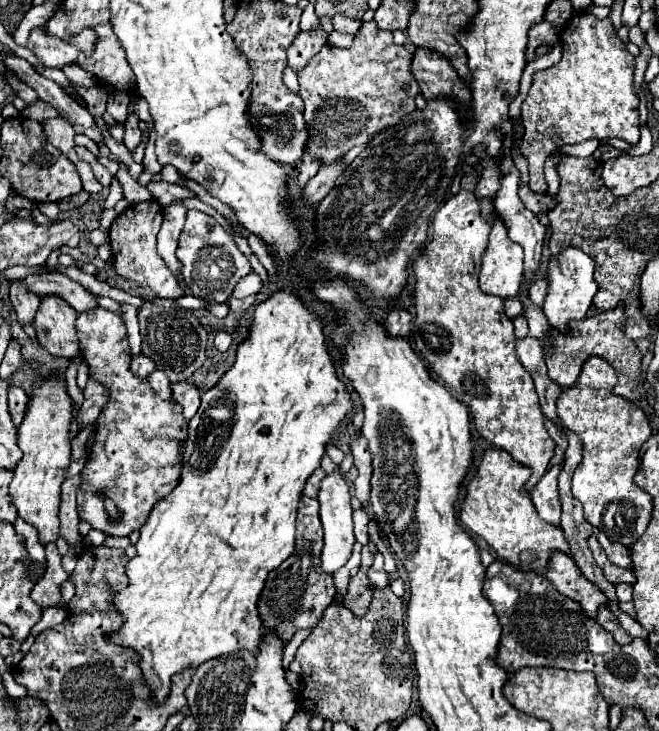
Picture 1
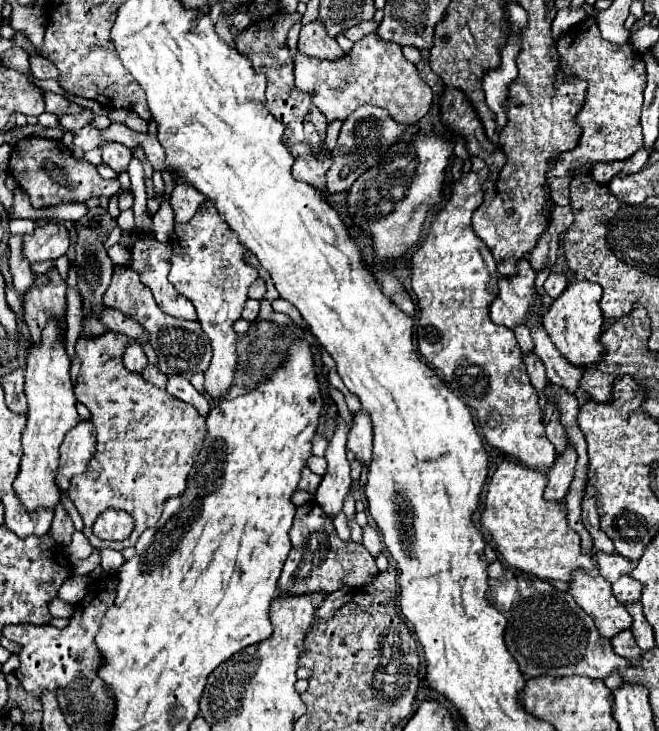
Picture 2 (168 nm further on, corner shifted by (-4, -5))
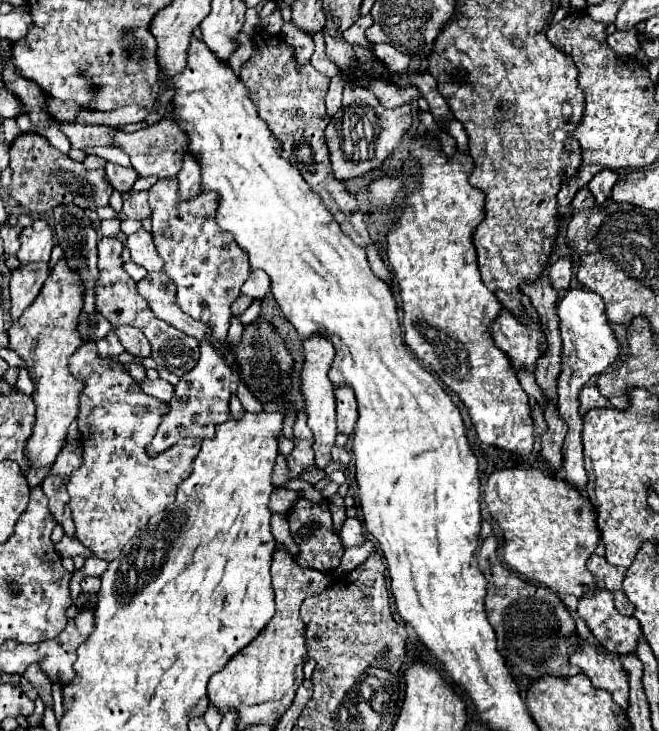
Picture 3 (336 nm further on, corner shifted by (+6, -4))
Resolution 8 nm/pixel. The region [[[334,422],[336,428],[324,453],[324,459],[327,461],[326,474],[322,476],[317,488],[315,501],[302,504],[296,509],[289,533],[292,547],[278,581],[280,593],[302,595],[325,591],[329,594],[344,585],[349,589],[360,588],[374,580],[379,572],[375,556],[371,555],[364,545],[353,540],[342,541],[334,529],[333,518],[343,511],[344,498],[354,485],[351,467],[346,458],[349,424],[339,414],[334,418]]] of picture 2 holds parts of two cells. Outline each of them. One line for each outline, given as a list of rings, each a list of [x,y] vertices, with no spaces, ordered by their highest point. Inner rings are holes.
[[[339,414],[334,418],[334,422],[336,428],[324,453],[324,459],[327,461],[326,474],[322,476],[315,495],[315,503],[318,503],[330,518],[335,518],[343,511],[344,498],[354,485],[351,467],[346,458],[349,424]]]
[[[315,501],[302,504],[296,509],[289,533],[292,547],[278,581],[280,593],[302,595],[325,591],[329,594],[343,588],[344,585],[349,589],[355,589],[374,580],[379,572],[375,556],[361,543],[353,540],[342,541],[334,527],[333,518],[330,518]]]

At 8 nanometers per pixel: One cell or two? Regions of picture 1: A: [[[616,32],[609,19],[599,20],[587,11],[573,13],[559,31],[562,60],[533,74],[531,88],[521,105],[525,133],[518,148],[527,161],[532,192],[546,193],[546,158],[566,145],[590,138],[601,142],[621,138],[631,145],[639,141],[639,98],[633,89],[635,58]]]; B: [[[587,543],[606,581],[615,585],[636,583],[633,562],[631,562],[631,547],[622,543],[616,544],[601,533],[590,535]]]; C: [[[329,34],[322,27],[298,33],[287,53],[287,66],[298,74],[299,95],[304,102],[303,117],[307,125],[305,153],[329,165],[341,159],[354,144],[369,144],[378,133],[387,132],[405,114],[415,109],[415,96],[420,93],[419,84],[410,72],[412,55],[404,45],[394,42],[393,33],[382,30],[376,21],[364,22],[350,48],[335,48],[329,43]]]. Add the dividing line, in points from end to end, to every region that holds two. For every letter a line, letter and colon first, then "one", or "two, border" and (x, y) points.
A: one
B: two, border (598, 534), (596, 539), (606, 556), (616, 565), (632, 569)
C: two, border (327, 43), (311, 58), (296, 72)

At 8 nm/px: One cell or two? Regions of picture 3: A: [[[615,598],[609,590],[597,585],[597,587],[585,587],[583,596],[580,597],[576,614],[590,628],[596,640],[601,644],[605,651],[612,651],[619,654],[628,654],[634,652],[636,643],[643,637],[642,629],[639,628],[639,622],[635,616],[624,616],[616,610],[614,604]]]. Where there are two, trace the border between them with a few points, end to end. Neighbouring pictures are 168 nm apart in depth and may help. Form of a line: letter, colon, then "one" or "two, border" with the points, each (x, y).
A: one

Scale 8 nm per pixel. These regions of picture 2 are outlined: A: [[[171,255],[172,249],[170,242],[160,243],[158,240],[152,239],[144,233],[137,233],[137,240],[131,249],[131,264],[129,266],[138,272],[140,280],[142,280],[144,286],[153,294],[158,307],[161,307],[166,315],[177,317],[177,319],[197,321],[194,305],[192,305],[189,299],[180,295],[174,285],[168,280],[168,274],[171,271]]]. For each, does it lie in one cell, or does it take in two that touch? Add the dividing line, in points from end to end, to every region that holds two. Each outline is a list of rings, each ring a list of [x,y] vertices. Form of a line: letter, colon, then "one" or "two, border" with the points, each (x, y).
A: one

